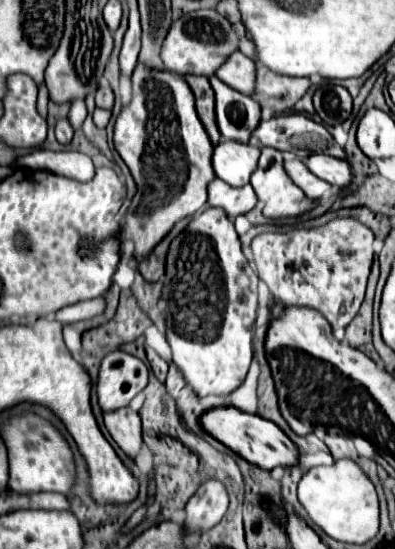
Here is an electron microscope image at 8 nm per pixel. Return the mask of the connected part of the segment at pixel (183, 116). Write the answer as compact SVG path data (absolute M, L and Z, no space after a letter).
M137 64L131 82L133 100L117 116L113 142L133 174L137 194L125 212L125 222L117 232L117 240L121 246L131 240L135 244L133 256L147 258L179 220L193 216L205 206L207 184L215 178L211 164L213 144L197 118L193 92L185 80L167 70L157 72Z

